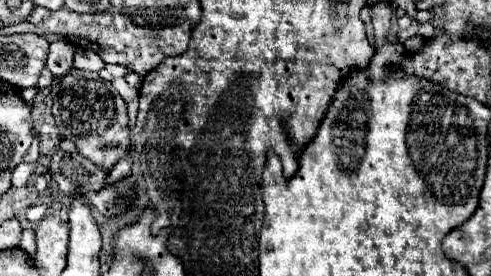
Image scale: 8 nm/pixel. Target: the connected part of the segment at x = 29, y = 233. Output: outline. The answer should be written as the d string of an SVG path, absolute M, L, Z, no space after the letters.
M25 228L23 230L23 238L21 238L21 244L19 244L27 254L35 254L35 230L33 228Z

